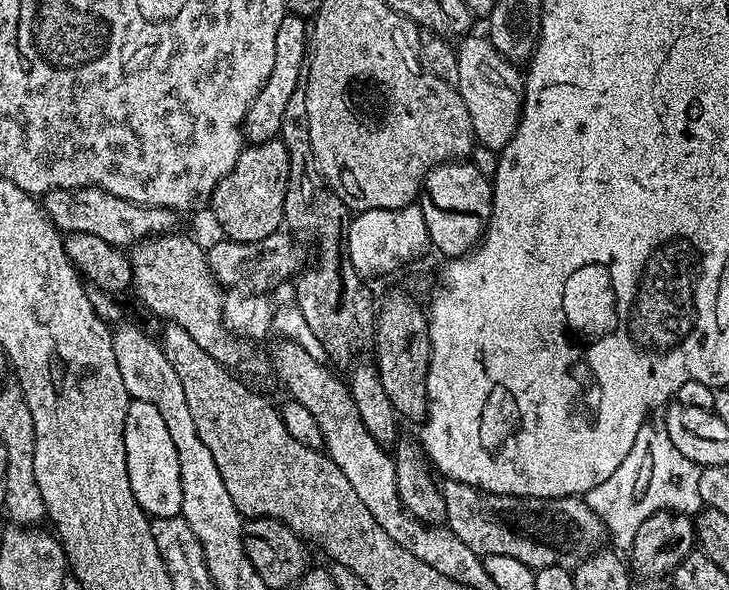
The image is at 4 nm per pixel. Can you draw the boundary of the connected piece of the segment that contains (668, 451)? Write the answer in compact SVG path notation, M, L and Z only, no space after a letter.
M645 422L638 430L638 438L634 438L634 446L630 446L630 454L622 458L622 466L606 478L598 486L586 493L586 502L594 514L602 518L607 535L617 549L631 549L634 534L638 534L638 526L650 518L655 512L686 512L696 514L705 507L698 494L698 478L701 474L699 464L690 462L683 456L674 442L670 442L670 434L666 434L663 423Z

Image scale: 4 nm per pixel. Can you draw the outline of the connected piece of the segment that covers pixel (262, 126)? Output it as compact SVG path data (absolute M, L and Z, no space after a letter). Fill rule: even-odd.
M286 14L278 25L278 34L274 38L274 70L258 90L254 102L246 110L246 118L242 125L244 139L248 144L261 144L279 137L282 126L282 114L286 111L286 102L290 102L290 94L301 83L306 72L306 57L310 52L310 28L305 17Z

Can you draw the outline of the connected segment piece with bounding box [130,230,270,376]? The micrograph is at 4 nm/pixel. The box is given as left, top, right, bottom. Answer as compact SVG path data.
M173 230L164 233L162 236L149 236L146 240L140 240L133 244L130 249L130 259L132 261L132 288L136 296L153 312L156 316L161 316L161 321L177 324L210 354L219 364L224 365L229 370L236 370L240 367L241 373L249 372L256 376L259 372L268 372L270 368L269 361L260 352L255 352L248 344L243 344L243 339L237 338L229 332L228 327L224 325L224 298L225 293L221 285L217 283L212 276L211 268L208 265L208 254L205 245L200 245L198 241L191 240L188 236L179 236L179 231Z

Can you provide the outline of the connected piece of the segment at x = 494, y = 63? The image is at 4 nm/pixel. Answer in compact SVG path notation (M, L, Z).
M468 34L456 48L458 58L458 74L460 82L458 91L462 102L466 102L466 110L470 110L470 126L474 126L474 134L481 145L499 154L514 138L518 130L520 112L524 109L524 76L521 69L508 60L489 42L487 35Z

